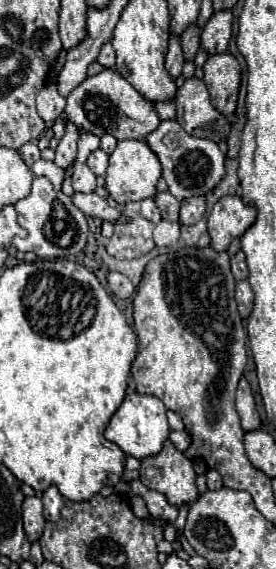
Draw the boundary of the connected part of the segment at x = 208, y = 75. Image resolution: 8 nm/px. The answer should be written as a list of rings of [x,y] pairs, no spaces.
[[[230,53],[210,55],[204,63],[204,83],[208,87],[212,105],[222,115],[230,115],[236,109],[240,82],[240,65]]]

